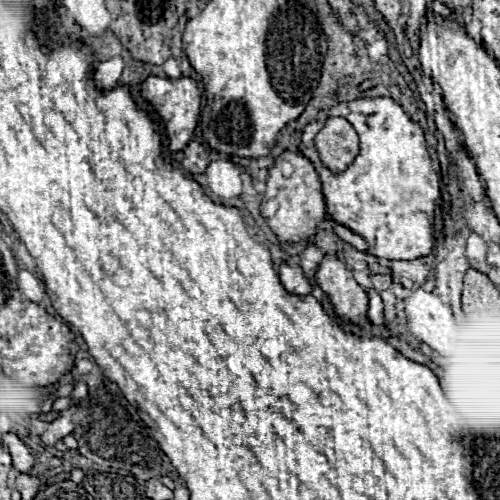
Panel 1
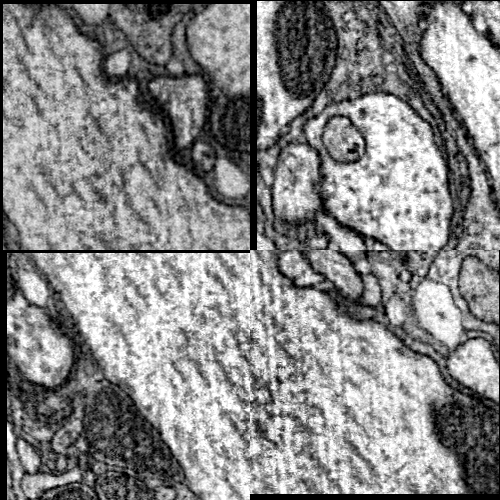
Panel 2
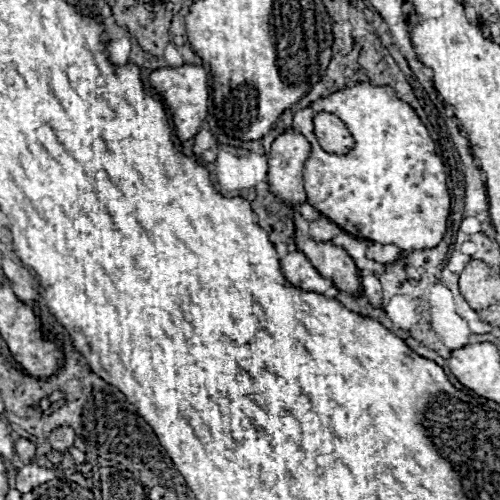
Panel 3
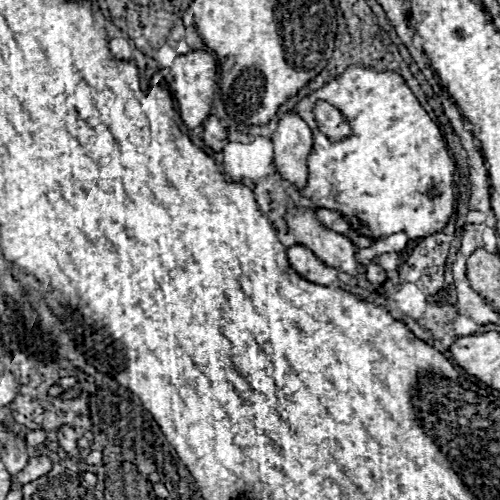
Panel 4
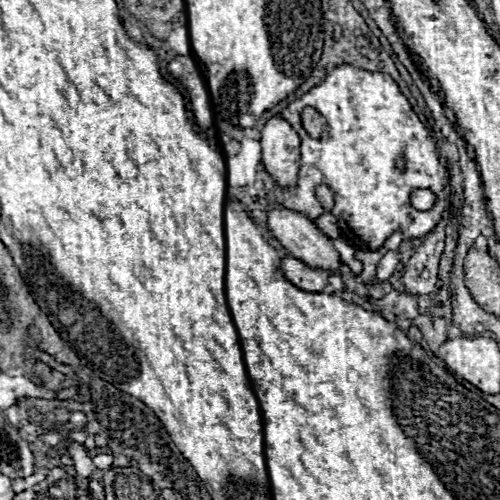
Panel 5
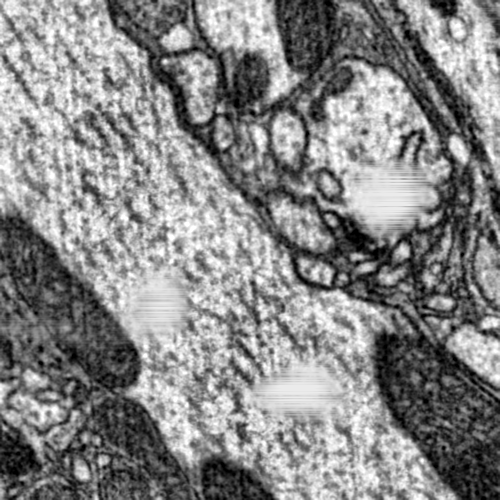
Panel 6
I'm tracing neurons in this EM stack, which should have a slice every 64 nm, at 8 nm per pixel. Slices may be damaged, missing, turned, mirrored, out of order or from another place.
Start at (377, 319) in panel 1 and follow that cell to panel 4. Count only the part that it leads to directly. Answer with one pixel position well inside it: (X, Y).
(376, 274)

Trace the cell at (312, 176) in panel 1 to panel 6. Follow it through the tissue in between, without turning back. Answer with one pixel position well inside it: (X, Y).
(288, 142)

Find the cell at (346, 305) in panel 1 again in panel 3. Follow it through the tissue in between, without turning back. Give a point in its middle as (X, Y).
(334, 262)

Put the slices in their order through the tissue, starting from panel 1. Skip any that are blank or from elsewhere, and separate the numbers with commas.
1, 2, 3, 4, 5, 6

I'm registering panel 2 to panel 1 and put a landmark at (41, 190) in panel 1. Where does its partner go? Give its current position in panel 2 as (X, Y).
(44, 194)

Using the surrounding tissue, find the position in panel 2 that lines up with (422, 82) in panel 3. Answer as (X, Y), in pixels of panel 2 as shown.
(429, 83)

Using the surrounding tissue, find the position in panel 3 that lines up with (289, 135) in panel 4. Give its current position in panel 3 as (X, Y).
(286, 142)

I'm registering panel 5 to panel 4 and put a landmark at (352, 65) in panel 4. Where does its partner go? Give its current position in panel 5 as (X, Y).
(341, 74)

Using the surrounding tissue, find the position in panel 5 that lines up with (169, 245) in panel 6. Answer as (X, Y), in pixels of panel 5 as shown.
(180, 242)

